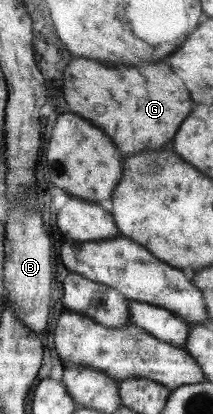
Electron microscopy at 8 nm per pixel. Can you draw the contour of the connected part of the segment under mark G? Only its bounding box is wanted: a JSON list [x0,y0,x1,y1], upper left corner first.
[61,57,191,153]

